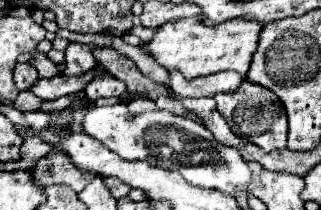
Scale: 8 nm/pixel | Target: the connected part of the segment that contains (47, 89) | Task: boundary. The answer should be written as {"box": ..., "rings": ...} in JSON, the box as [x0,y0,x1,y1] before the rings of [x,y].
{"box":[30,66,106,100],"rings":[[[96,66],[96,68],[92,68],[90,72],[86,72],[82,76],[64,76],[64,74],[58,74],[58,76],[48,78],[48,80],[38,80],[30,90],[36,96],[40,96],[42,100],[56,100],[60,96],[82,92],[94,78],[98,78],[102,74],[106,74],[106,70],[102,66]]]}

